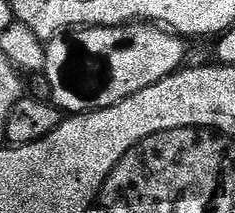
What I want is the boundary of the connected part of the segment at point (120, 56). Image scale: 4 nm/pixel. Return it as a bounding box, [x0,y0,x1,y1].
[42,21,188,113]

